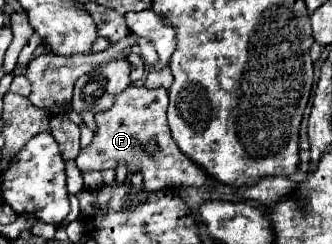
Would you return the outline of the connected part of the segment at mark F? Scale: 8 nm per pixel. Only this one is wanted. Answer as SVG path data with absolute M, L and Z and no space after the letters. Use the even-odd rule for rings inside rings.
M127 87L127 91L119 93L119 99L115 99L111 111L95 115L97 133L93 137L93 143L87 149L83 149L75 161L79 171L87 173L125 165L133 173L139 173L143 177L143 185L147 191L163 191L167 187L203 187L213 183L207 171L193 163L185 153L181 153L175 139L171 137L167 125L167 105L169 97L165 87ZM143 141L155 141L157 147L149 151L143 147Z

